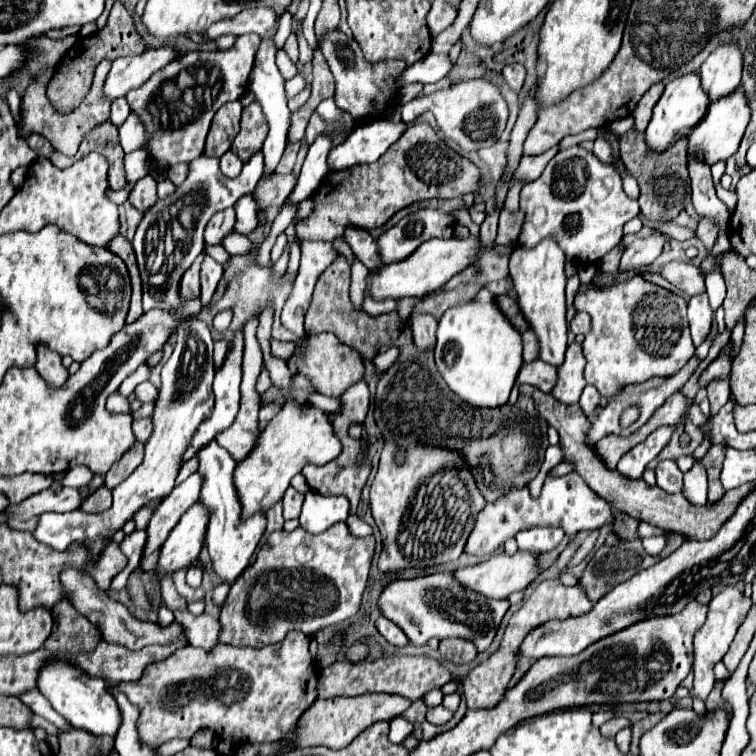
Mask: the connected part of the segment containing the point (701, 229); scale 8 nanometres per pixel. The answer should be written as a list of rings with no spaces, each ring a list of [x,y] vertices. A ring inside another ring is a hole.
[[[699,221],[699,227],[697,227],[697,233],[695,235],[703,241],[703,245],[707,249],[707,255],[709,255],[711,249],[713,249],[713,245],[715,245],[715,241],[717,241],[715,225],[711,225],[709,221]]]

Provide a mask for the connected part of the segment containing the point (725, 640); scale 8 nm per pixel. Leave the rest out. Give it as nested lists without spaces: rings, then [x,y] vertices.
[[[723,589],[721,593],[713,597],[715,605],[711,607],[709,603],[709,613],[707,613],[707,621],[705,625],[699,629],[699,633],[695,635],[695,661],[693,661],[693,669],[695,669],[695,681],[693,681],[693,697],[699,697],[701,701],[707,699],[707,695],[711,693],[713,685],[715,685],[715,675],[713,675],[713,665],[717,661],[723,659],[723,655],[727,653],[739,625],[745,621],[747,615],[737,615],[739,611],[747,613],[751,609],[751,599],[747,599],[739,589]]]

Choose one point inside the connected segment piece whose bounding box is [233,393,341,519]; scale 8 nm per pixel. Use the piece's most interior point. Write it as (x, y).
(293, 438)

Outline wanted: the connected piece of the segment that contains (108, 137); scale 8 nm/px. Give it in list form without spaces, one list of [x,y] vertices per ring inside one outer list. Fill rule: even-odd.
[[[105,121],[103,125],[97,125],[91,133],[87,133],[87,137],[79,145],[79,151],[73,157],[53,153],[51,161],[63,169],[63,167],[69,167],[71,163],[75,163],[77,159],[83,159],[85,155],[89,155],[89,151],[97,151],[109,161],[109,185],[111,185],[111,189],[115,189],[115,191],[123,189],[123,185],[125,185],[123,155],[125,153],[123,153],[123,147],[119,145],[117,127],[111,121]]]

